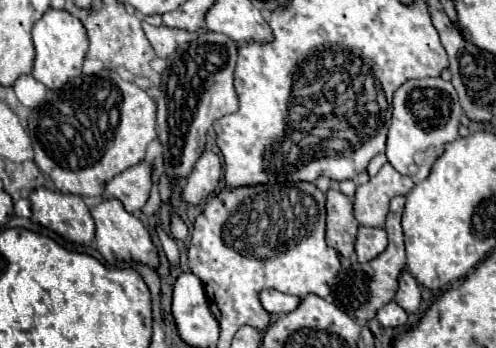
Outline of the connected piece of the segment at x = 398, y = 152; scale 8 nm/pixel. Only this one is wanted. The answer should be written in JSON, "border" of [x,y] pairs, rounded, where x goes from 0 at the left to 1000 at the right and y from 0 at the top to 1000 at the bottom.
{"border":[[[855,221],[827,227],[794,267],[794,325],[790,359],[778,405],[778,451],[786,474],[810,497],[831,509],[835,520],[851,520],[871,491],[879,451],[895,440],[895,417],[919,405],[927,365],[931,307],[923,290],[923,267],[907,233],[891,221]]]}

